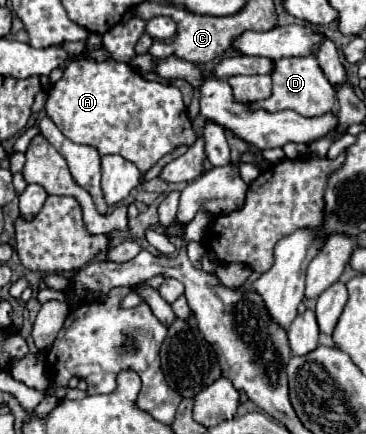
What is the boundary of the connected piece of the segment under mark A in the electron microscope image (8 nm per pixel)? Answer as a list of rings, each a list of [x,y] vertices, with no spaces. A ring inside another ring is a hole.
[[[71,60],[65,66],[63,78],[49,90],[45,110],[69,140],[89,144],[101,156],[119,154],[137,164],[141,172],[147,172],[175,146],[193,144],[197,138],[181,92],[175,86],[145,80],[129,64],[115,60]]]

